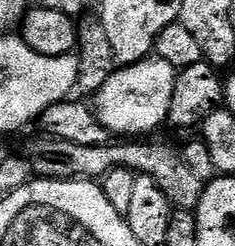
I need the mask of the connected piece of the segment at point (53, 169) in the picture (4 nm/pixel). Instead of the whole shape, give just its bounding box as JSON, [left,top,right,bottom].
[28,136,204,211]

